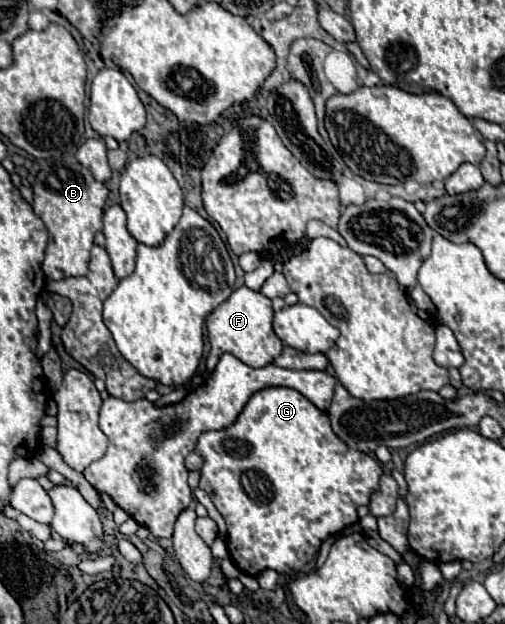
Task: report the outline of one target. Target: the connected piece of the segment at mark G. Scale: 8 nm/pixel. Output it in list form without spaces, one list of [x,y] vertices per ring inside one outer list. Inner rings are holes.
[[[268,387],[262,389],[258,393],[254,393],[250,397],[250,401],[246,403],[244,411],[240,413],[240,417],[236,419],[236,423],[228,429],[222,431],[206,431],[200,435],[198,439],[198,447],[196,451],[204,457],[204,467],[200,471],[200,487],[210,495],[212,503],[216,505],[216,509],[220,511],[220,515],[224,517],[226,525],[228,525],[228,551],[230,551],[230,559],[238,565],[240,571],[248,573],[248,575],[258,575],[264,569],[274,569],[278,573],[294,573],[300,571],[308,561],[312,561],[318,551],[320,545],[326,537],[340,533],[342,529],[354,525],[358,521],[358,507],[360,505],[368,505],[370,495],[378,489],[378,481],[382,477],[382,467],[380,463],[366,453],[360,453],[352,447],[348,447],[344,441],[340,441],[332,427],[330,427],[330,419],[324,411],[320,411],[314,403],[310,403],[304,395],[300,395],[296,389],[288,389],[288,387]]]

